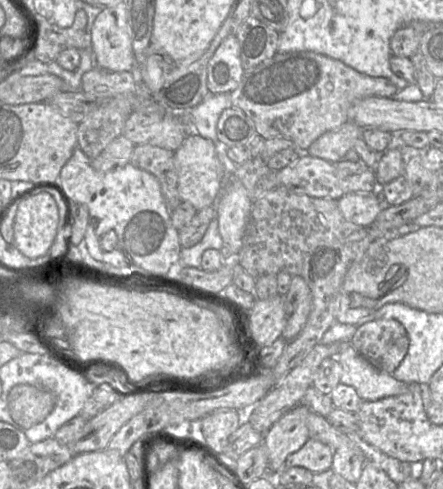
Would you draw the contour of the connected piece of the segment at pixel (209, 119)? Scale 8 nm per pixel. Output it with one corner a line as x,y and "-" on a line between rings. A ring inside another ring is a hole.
230,93
207,96
203,102
187,111
187,120
195,133
213,143
218,143
218,120
223,111
231,107

